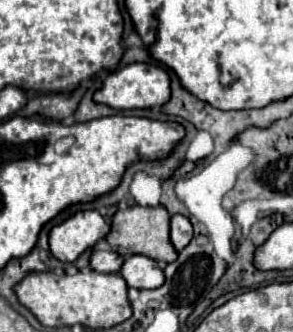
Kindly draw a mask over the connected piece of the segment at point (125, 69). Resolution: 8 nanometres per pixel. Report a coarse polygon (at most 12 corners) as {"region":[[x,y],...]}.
{"region":[[155,64],[113,70],[93,100],[117,110],[169,100],[169,74]]}

